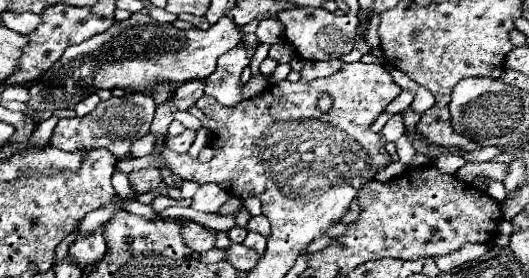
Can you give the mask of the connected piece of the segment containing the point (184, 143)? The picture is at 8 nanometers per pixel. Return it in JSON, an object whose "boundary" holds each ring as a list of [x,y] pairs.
{"boundary":[[[185,129],[185,131],[183,131],[181,135],[177,135],[177,137],[167,137],[169,147],[171,147],[173,151],[177,151],[177,153],[187,153],[193,141],[195,141],[195,131],[189,131],[189,129]]]}

